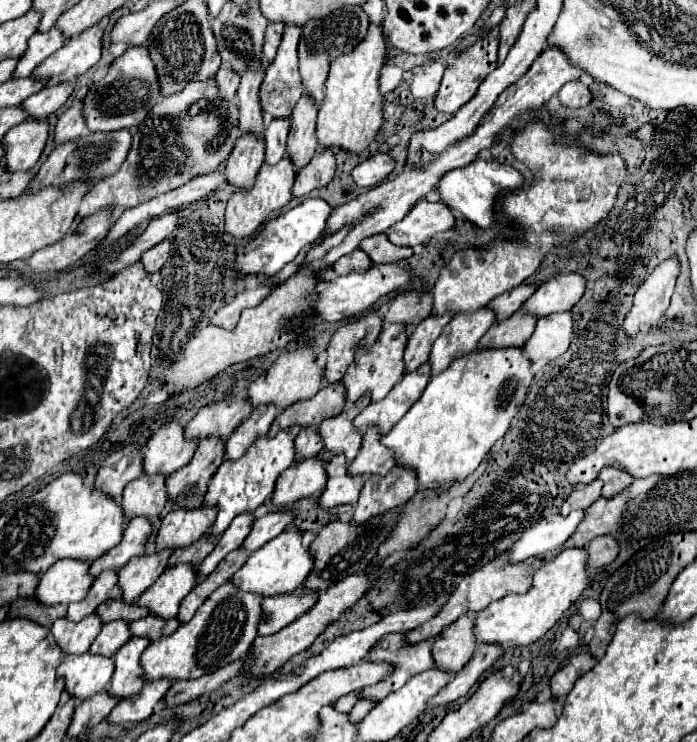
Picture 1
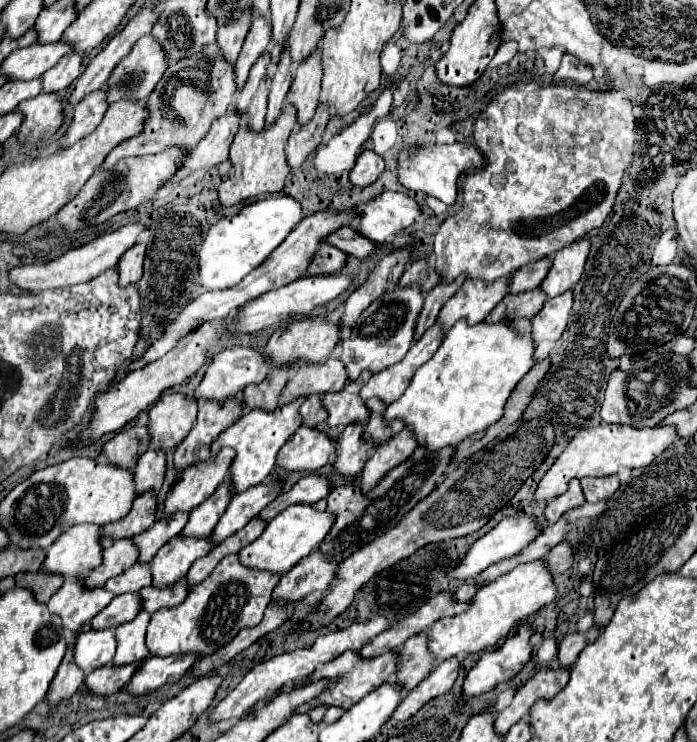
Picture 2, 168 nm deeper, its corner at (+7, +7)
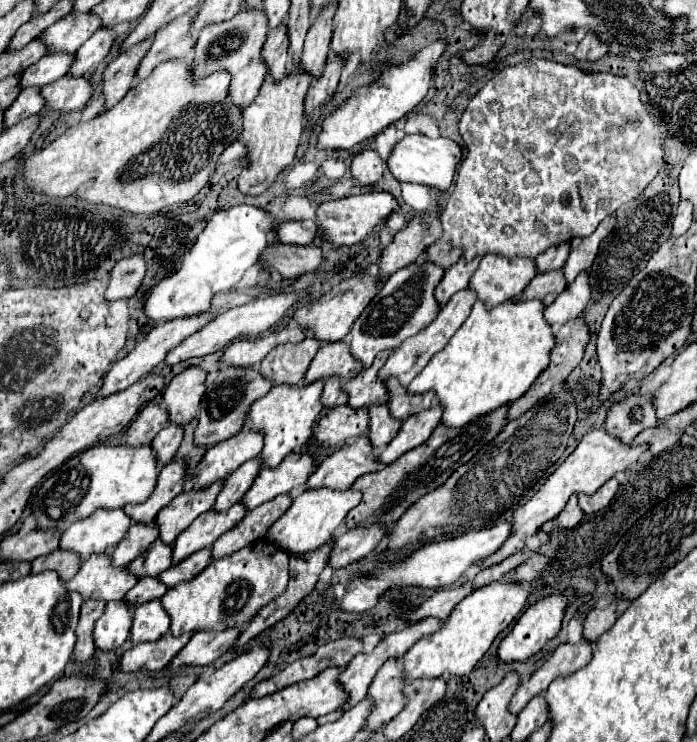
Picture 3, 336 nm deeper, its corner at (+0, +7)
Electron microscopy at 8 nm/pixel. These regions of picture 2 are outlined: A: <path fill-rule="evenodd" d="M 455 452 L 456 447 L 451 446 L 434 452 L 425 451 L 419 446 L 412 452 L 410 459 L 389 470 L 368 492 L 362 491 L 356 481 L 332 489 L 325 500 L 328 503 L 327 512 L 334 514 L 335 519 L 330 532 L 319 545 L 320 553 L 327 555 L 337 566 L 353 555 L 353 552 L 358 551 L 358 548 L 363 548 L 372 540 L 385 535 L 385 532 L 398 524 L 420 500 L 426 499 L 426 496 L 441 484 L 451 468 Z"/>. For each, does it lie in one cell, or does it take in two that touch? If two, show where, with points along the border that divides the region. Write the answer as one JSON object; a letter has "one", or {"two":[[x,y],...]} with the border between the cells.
{"A":"one"}

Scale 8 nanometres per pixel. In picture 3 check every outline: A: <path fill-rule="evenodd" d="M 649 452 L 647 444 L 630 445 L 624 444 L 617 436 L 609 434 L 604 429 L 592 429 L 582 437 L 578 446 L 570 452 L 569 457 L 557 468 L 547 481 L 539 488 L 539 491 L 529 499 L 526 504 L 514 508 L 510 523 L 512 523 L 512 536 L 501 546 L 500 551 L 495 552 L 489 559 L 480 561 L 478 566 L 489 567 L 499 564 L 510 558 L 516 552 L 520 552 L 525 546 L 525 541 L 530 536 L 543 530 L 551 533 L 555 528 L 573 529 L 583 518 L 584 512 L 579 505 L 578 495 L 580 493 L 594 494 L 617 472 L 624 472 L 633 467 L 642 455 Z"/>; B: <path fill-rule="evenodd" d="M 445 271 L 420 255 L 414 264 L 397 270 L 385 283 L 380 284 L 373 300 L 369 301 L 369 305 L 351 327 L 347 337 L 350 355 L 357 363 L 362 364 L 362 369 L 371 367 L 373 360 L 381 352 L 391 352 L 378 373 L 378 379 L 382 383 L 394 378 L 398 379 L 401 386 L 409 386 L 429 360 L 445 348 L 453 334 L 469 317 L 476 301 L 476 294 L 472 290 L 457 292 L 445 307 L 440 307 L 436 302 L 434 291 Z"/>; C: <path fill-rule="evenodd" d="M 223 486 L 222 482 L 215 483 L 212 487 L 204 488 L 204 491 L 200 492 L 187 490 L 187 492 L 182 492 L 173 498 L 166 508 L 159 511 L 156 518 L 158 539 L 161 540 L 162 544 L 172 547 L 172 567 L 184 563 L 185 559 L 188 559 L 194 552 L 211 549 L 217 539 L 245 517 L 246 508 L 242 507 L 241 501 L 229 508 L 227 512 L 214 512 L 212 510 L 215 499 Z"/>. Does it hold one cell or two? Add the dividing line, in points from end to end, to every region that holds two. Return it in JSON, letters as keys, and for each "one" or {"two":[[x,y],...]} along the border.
{"A":{"two":[[578,494],[576,492],[573,493],[560,512],[549,519],[541,528]]},"B":{"two":[[441,307],[436,316],[423,329],[414,335],[410,335],[391,352]]},"C":{"two":[[211,510],[209,509],[201,513],[174,540],[171,546]]}}

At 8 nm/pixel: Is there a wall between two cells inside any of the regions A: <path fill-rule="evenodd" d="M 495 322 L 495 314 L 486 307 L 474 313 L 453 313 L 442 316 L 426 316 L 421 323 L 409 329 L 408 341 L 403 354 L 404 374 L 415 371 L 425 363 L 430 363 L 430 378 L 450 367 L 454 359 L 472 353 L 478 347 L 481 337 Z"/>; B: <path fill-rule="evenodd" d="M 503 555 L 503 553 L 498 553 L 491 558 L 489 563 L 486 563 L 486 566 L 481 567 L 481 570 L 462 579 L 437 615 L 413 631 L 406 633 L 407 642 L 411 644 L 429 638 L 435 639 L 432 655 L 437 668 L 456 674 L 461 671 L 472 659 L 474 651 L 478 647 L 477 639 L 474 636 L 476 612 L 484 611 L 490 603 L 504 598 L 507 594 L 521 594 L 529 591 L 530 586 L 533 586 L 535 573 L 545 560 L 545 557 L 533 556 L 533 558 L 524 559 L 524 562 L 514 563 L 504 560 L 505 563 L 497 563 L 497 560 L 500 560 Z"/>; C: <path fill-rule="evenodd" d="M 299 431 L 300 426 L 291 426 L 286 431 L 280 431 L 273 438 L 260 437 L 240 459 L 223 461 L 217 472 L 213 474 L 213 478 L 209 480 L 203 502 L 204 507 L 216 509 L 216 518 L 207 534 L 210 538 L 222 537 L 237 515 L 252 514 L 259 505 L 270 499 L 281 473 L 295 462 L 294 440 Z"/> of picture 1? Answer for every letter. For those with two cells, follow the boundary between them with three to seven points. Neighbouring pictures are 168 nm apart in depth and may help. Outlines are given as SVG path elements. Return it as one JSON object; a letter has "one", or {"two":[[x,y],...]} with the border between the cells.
{"A":{"two":[[452,315],[432,343],[428,361]]},"B":{"two":[[475,612],[465,612],[451,622],[435,639]]},"C":"one"}

